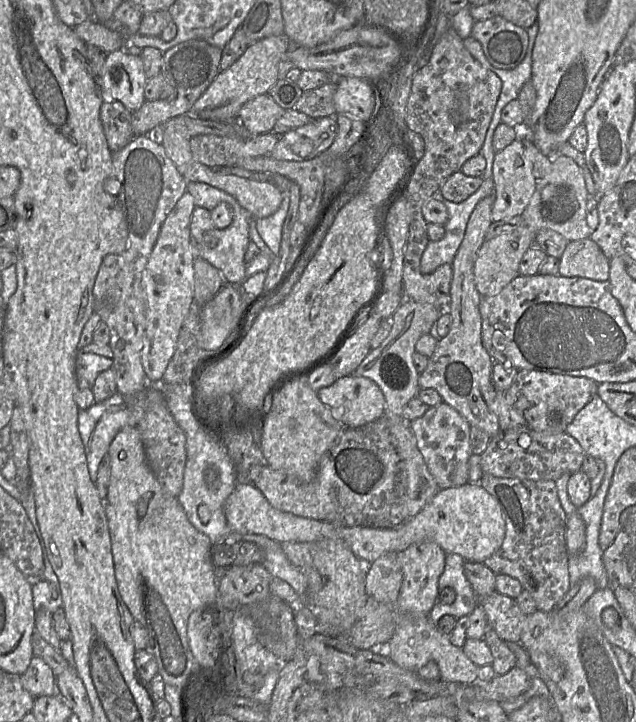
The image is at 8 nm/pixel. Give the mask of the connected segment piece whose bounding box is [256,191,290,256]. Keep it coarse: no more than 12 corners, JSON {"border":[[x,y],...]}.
{"border":[[283,191],[274,214],[256,219],[260,237],[276,256],[289,210],[290,191]]}

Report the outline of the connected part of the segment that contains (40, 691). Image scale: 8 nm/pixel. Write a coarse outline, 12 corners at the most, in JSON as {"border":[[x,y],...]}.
{"border":[[39,656],[21,676],[34,698],[57,694],[56,676]]}

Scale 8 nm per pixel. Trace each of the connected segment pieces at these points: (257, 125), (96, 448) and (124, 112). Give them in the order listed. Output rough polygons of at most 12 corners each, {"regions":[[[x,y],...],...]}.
{"regions":[[[268,94],[242,106],[254,135],[272,132],[284,112]],[[118,392],[79,409],[78,429],[90,478],[97,480],[110,442],[137,425],[142,399]],[[105,97],[100,120],[111,152],[133,139],[132,113]]]}

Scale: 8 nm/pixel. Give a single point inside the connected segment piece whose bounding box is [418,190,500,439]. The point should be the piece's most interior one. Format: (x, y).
(460, 369)

